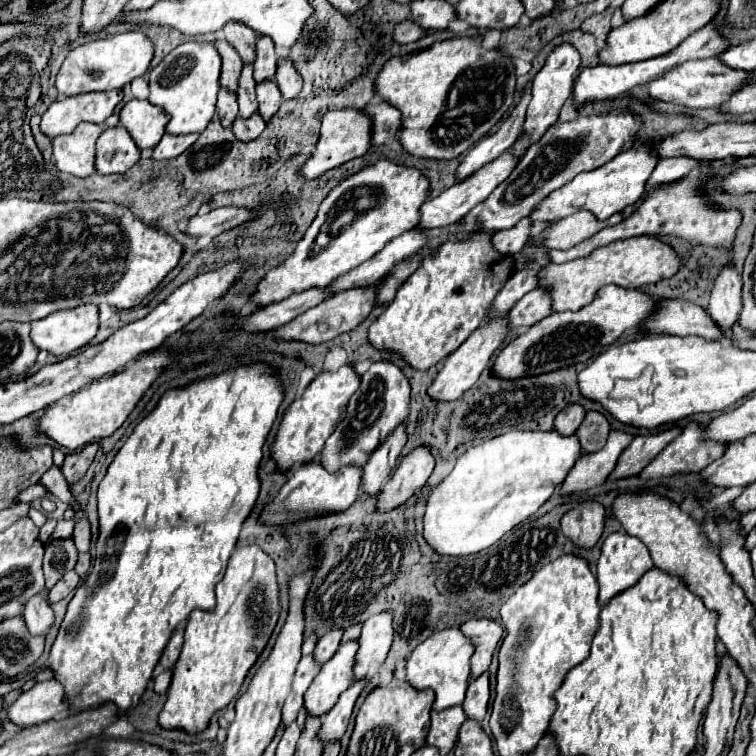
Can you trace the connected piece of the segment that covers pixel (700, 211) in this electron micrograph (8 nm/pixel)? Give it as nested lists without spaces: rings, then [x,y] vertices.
[[[703,162],[703,166],[695,168],[687,178],[683,178],[675,184],[651,190],[651,194],[639,206],[639,210],[635,214],[631,214],[627,220],[623,220],[621,224],[599,230],[595,236],[583,240],[579,246],[573,246],[571,250],[549,250],[547,258],[553,264],[563,264],[567,260],[587,256],[599,246],[611,244],[615,240],[631,238],[631,236],[643,236],[643,234],[671,234],[671,236],[679,236],[679,238],[685,238],[695,244],[731,246],[731,242],[735,238],[735,230],[739,228],[739,222],[741,222],[741,214],[737,210],[713,210],[709,204],[703,202],[703,196],[699,194],[699,184],[701,184],[703,176],[709,172],[711,172],[709,162]]]

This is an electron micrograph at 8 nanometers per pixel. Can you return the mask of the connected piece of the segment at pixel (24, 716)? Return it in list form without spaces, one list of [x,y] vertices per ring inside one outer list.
[[[51,678],[23,692],[7,710],[7,720],[19,728],[29,728],[53,720],[57,714],[65,714],[67,710],[69,702],[65,690],[57,680]]]

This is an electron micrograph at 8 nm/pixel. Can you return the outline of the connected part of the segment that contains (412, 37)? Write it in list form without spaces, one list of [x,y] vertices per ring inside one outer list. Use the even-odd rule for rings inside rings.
[[[405,20],[401,24],[395,26],[395,40],[399,44],[409,44],[409,42],[417,42],[425,36],[425,30],[417,26],[417,22],[413,20]]]

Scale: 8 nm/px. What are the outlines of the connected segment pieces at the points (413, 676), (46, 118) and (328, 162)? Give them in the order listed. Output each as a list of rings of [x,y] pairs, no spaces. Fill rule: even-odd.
[[[445,628],[441,632],[431,634],[425,642],[421,642],[407,660],[407,682],[413,688],[431,688],[435,690],[437,698],[433,708],[445,710],[463,702],[469,682],[469,660],[475,652],[473,642],[459,630],[459,628]]]
[[[123,90],[77,94],[75,98],[59,98],[41,116],[41,130],[49,138],[71,132],[79,122],[103,124],[123,100]]]
[[[357,108],[331,110],[323,116],[321,138],[315,146],[313,156],[301,168],[301,174],[305,178],[317,178],[335,166],[341,166],[353,158],[363,156],[369,148],[371,148],[371,118],[367,118],[367,114],[363,114],[363,110],[357,110]]]

